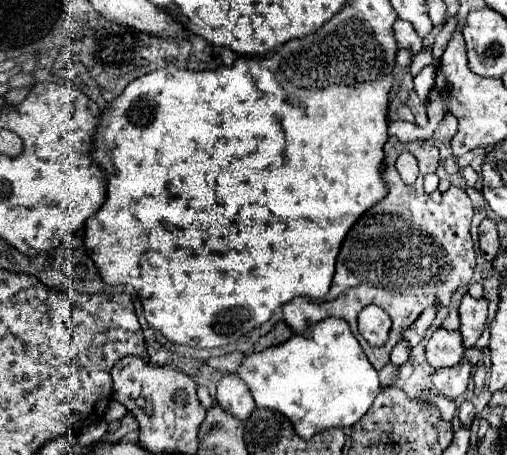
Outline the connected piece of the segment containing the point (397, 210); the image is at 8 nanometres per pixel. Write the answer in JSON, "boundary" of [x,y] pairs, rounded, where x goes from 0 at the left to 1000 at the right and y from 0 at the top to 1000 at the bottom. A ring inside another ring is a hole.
{"boundary":[[[779,299],[763,308],[759,365],[751,378],[751,391],[763,409],[763,431],[700,488],[700,497],[688,505],[673,536],[657,611],[657,642],[669,637],[669,646],[653,659],[594,651],[578,655],[558,673],[558,703],[574,716],[582,734],[602,730],[613,712],[625,712],[645,695],[680,699],[736,809],[751,813],[767,800],[767,778],[775,760],[791,747],[795,725],[803,725],[838,677],[854,673],[858,659],[870,673],[882,673],[893,642],[929,615],[937,589],[933,527],[925,514],[933,453],[929,440],[897,440],[893,453],[878,444],[854,448],[854,440],[834,422],[834,391],[842,378],[862,378],[862,369],[862,321],[830,308],[795,316]],[[795,330],[807,330],[826,352],[826,391],[819,404],[799,404],[779,374],[779,352]],[[724,668],[751,673],[775,703],[767,747],[755,769],[728,760],[720,743],[704,730],[704,690]]]}

